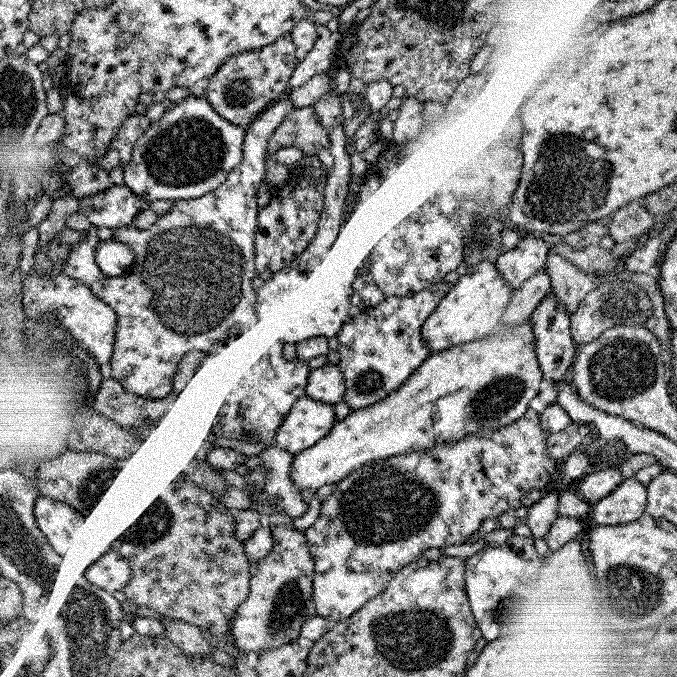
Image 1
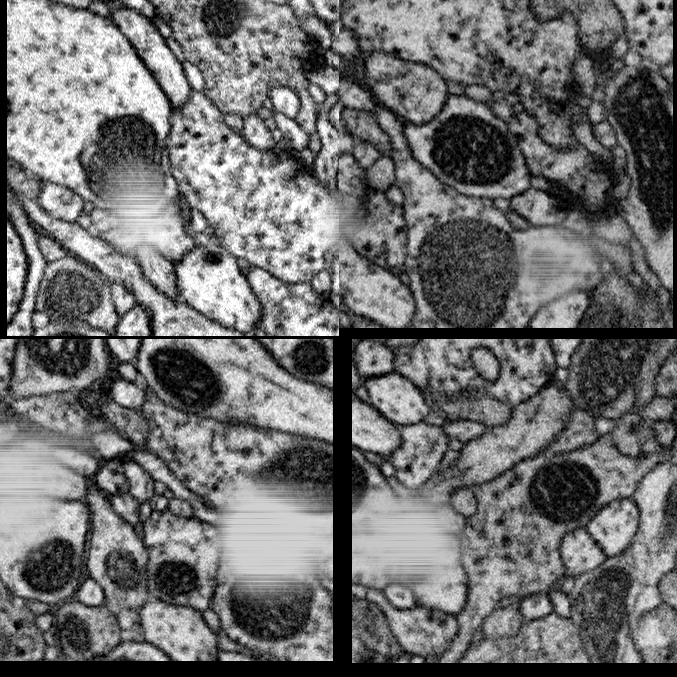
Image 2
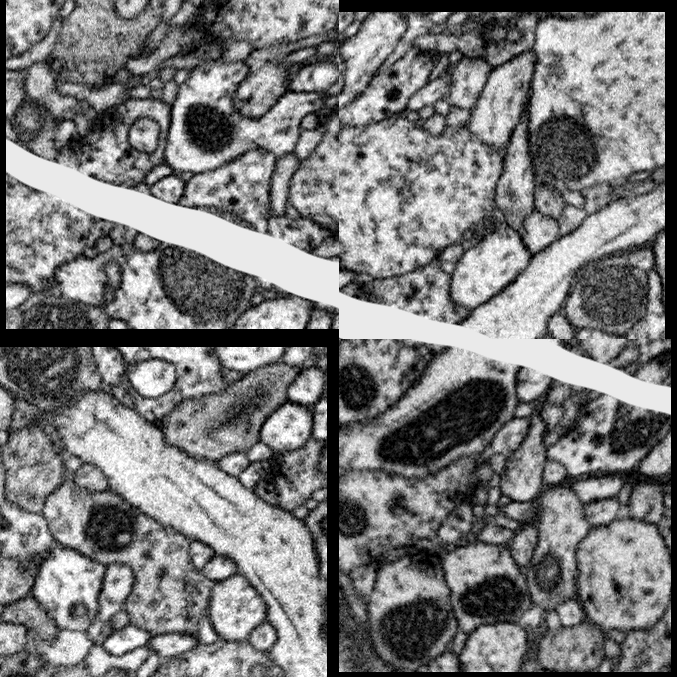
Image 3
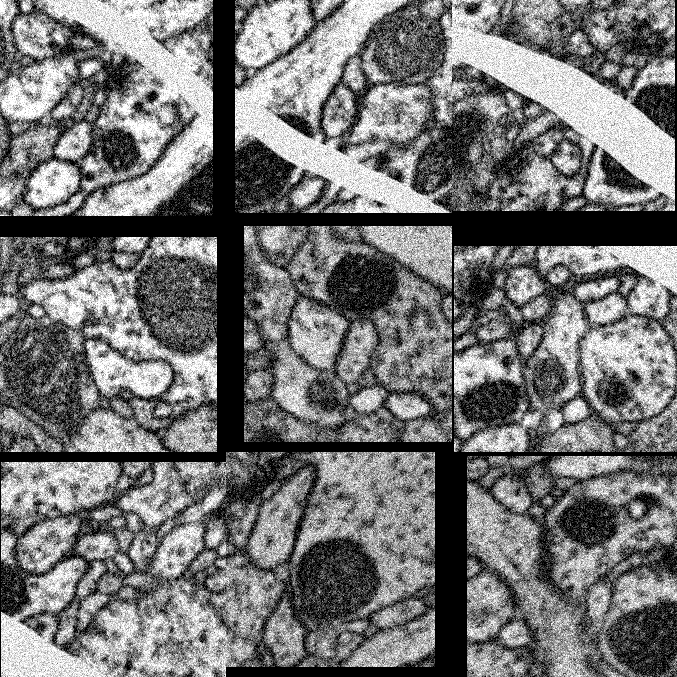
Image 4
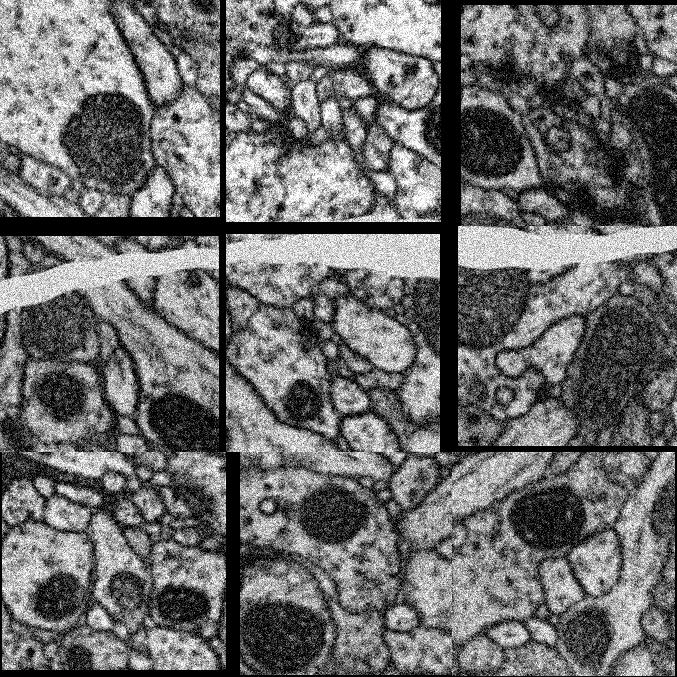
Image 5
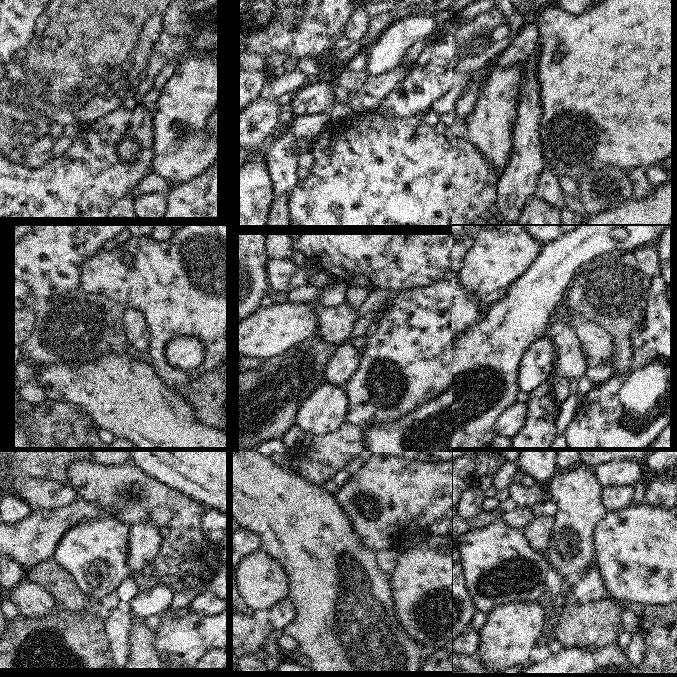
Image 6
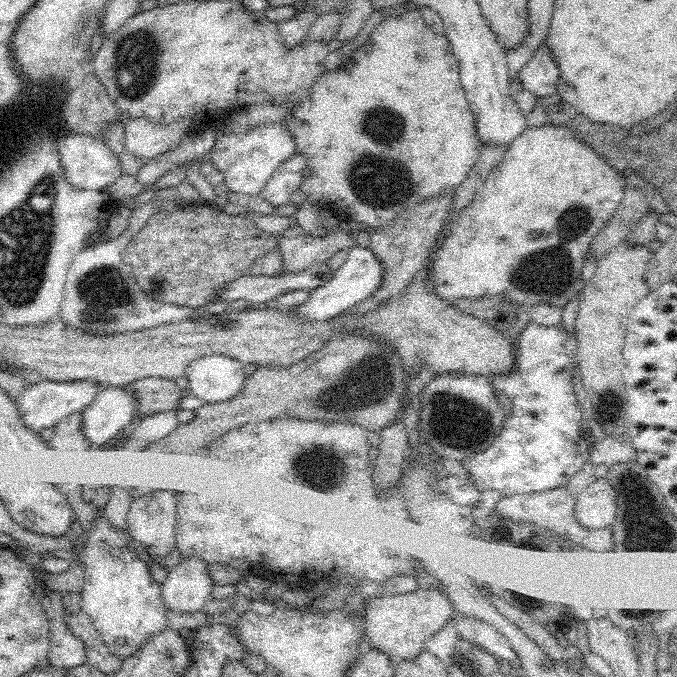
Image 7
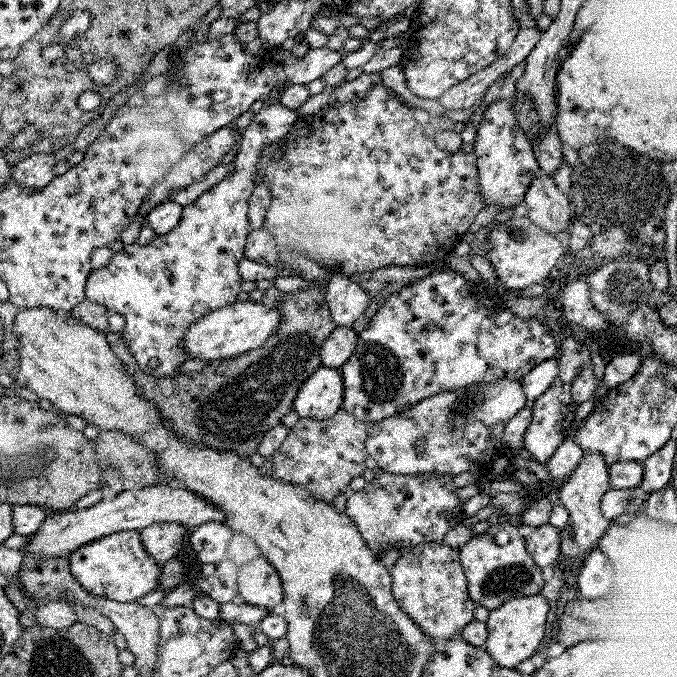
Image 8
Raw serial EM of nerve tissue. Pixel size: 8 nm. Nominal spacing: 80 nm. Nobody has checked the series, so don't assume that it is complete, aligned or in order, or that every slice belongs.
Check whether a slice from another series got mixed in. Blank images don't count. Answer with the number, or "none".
7

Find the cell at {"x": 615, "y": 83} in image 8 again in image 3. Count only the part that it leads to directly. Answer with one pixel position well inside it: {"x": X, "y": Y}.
{"x": 617, "y": 95}

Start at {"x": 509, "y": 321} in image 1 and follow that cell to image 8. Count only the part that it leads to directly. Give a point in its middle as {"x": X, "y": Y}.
{"x": 546, "y": 206}

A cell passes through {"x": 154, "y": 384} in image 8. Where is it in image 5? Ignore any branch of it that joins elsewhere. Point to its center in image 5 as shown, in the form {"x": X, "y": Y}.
{"x": 464, "y": 428}

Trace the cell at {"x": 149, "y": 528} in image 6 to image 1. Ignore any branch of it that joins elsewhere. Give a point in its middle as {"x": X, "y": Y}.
{"x": 113, "y": 572}

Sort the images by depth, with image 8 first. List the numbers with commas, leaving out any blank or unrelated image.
8, 6, 3, 4, 5, 2, 1

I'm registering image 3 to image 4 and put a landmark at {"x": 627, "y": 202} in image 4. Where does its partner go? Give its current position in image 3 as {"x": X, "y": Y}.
{"x": 203, "y": 172}

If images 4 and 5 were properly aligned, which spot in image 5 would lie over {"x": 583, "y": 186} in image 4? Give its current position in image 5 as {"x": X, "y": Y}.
{"x": 537, "y": 170}

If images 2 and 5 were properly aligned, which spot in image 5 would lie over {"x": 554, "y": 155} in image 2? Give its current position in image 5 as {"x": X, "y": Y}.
{"x": 566, "y": 155}

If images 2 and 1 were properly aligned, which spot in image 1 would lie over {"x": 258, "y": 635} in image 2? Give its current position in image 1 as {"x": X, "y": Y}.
{"x": 433, "y": 669}

